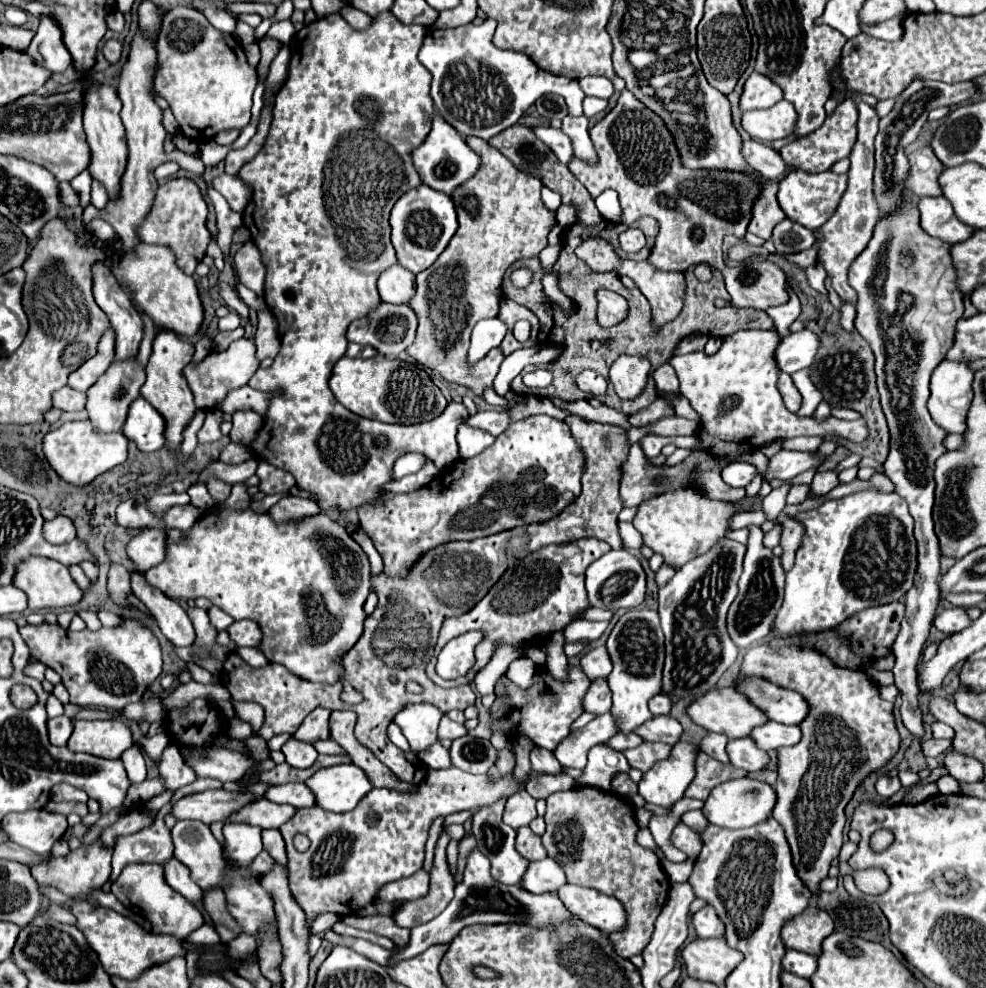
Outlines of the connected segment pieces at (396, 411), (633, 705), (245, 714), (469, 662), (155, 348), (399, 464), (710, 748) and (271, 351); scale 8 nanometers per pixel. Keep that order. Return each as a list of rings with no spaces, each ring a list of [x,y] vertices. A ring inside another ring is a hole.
[[[346,356],[340,358],[330,376],[330,390],[350,412],[390,424],[416,424],[432,420],[440,416],[448,404],[424,370],[420,370],[416,364],[390,360],[384,356],[374,356],[368,360],[352,360]]]
[[[634,608],[628,610],[614,626],[608,636],[606,648],[610,652],[614,670],[606,678],[612,690],[614,706],[612,716],[616,718],[618,732],[630,734],[644,722],[652,720],[654,714],[648,710],[648,700],[662,690],[662,668],[664,668],[664,634],[656,610]]]
[[[232,698],[232,705],[239,718],[251,724],[258,733],[264,722],[264,710],[259,704],[253,702],[237,702]]]
[[[468,632],[450,640],[438,654],[436,672],[442,678],[456,678],[456,674],[466,674],[474,666],[474,648],[480,642],[480,632]]]
[[[160,332],[154,342],[152,342],[152,356],[148,360],[146,366],[146,382],[142,384],[142,396],[156,406],[156,410],[162,414],[164,422],[166,422],[166,448],[170,452],[176,452],[182,444],[182,432],[186,430],[186,426],[190,424],[190,420],[196,414],[196,404],[192,400],[192,392],[182,376],[182,368],[192,360],[194,356],[194,344],[188,340],[180,340],[174,332]]]
[[[404,454],[400,456],[396,462],[394,462],[394,470],[392,470],[392,480],[400,480],[402,476],[408,476],[408,474],[414,474],[418,472],[422,466],[426,464],[426,458],[422,454]]]
[[[708,734],[708,736],[702,740],[700,750],[704,750],[706,754],[714,756],[716,760],[728,764],[728,756],[726,756],[726,750],[724,750],[724,748],[726,748],[726,742],[728,742],[728,738],[726,738],[724,734]]]
[[[270,310],[258,312],[258,326],[255,335],[256,358],[260,362],[264,358],[274,359],[280,350],[280,339],[278,336],[278,323]]]

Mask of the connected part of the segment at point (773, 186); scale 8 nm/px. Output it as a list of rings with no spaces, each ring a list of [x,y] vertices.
[[[760,182],[760,194],[752,206],[752,222],[748,224],[748,232],[760,236],[762,240],[768,240],[772,234],[772,226],[786,218],[778,206],[776,194],[778,182]]]

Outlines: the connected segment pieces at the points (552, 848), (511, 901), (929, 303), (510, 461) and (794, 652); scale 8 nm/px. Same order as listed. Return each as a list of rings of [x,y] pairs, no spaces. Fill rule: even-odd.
[[[566,790],[554,792],[546,798],[546,832],[542,844],[550,858],[554,858],[570,884],[594,888],[602,894],[614,896],[626,910],[626,926],[610,934],[614,950],[622,958],[632,958],[644,950],[654,930],[654,920],[660,914],[670,878],[664,872],[656,854],[636,842],[638,824],[634,820],[634,806],[630,800],[614,792],[600,794],[600,790]]]
[[[474,850],[468,856],[468,864],[466,864],[466,870],[464,870],[464,882],[460,886],[456,886],[454,900],[448,904],[448,908],[440,916],[436,916],[434,920],[430,920],[426,924],[412,928],[412,936],[410,936],[408,946],[390,960],[390,966],[396,964],[398,960],[414,958],[414,956],[422,954],[428,946],[450,944],[462,928],[466,928],[470,924],[478,924],[478,922],[482,922],[482,924],[510,924],[512,922],[512,924],[528,924],[528,926],[534,926],[534,928],[556,930],[562,924],[574,924],[576,918],[560,902],[560,898],[556,894],[536,896],[536,894],[528,894],[520,886],[506,886],[506,884],[494,882],[490,878],[488,858],[484,858],[484,854]]]
[[[906,190],[906,198],[908,206],[904,206],[900,214],[892,214],[892,218],[884,218],[884,222],[876,224],[872,242],[866,246],[864,254],[852,262],[852,270],[848,270],[848,282],[858,292],[854,326],[870,344],[876,358],[874,370],[878,376],[880,402],[890,426],[890,456],[884,462],[884,470],[886,476],[896,484],[896,494],[908,502],[910,514],[916,522],[914,534],[918,542],[918,572],[912,590],[908,590],[904,596],[906,614],[900,634],[894,642],[896,666],[892,674],[904,700],[900,708],[902,722],[914,738],[922,740],[924,724],[916,698],[916,664],[920,660],[924,640],[928,638],[940,598],[940,546],[932,520],[936,482],[932,474],[934,462],[946,452],[942,446],[946,432],[932,422],[926,410],[928,378],[942,362],[948,346],[952,346],[954,326],[962,318],[964,302],[954,284],[956,272],[950,264],[950,244],[920,232],[916,210],[918,198],[910,190]],[[908,250],[912,252],[912,266],[904,270],[898,266],[898,260],[900,254],[906,254]]]
[[[542,414],[530,416],[510,424],[482,454],[468,460],[458,460],[458,466],[450,466],[426,486],[408,494],[382,494],[380,502],[360,506],[360,526],[366,530],[380,552],[384,560],[384,572],[390,578],[402,580],[410,574],[414,564],[436,546],[456,540],[476,540],[516,526],[528,526],[554,518],[580,494],[584,464],[584,450],[564,420]]]
[[[790,642],[778,648],[772,648],[768,644],[750,646],[744,654],[740,674],[768,678],[770,682],[782,688],[802,694],[804,700],[808,700],[808,704],[812,706],[812,712],[808,712],[808,716],[800,722],[802,730],[800,742],[778,750],[778,782],[776,782],[778,802],[772,814],[786,832],[786,840],[790,844],[794,866],[800,878],[804,880],[806,886],[810,886],[814,894],[818,894],[816,884],[828,876],[828,868],[832,860],[838,858],[844,844],[842,832],[846,826],[846,814],[844,814],[846,804],[852,800],[858,786],[872,772],[886,766],[900,748],[900,734],[894,722],[894,704],[882,700],[878,684],[866,672],[840,668],[824,652],[820,652],[814,646],[808,646],[806,642]]]

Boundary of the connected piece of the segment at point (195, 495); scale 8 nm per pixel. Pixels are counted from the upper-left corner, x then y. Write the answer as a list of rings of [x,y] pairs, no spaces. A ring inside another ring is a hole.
[[[200,482],[192,484],[192,486],[188,488],[188,494],[190,494],[190,498],[192,498],[192,504],[194,504],[194,506],[200,506],[202,510],[210,510],[210,508],[214,508],[214,504],[216,504],[214,498],[208,494],[206,486],[200,484]]]

